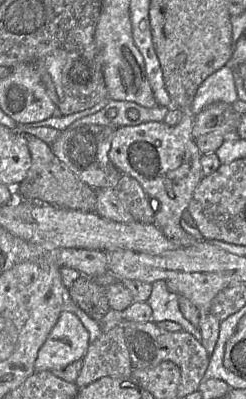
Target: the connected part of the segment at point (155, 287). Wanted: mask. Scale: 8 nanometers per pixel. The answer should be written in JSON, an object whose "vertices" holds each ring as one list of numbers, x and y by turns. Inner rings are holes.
{"vertices":[[157,280,152,283,152,293,147,303,152,308,151,321,158,323,169,320,178,323,182,330,192,334,200,341,200,332,182,314,178,302,175,284,171,281]]}

